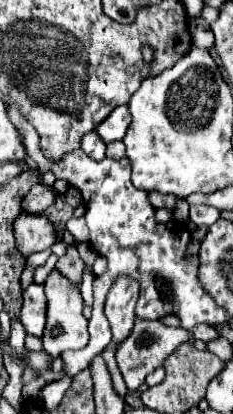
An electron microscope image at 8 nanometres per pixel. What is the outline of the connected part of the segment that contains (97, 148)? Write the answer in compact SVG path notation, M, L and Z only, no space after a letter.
M95 131L83 135L81 149L83 149L83 153L87 153L93 161L101 161L101 159L105 157L105 143L103 143L103 139L101 139Z

